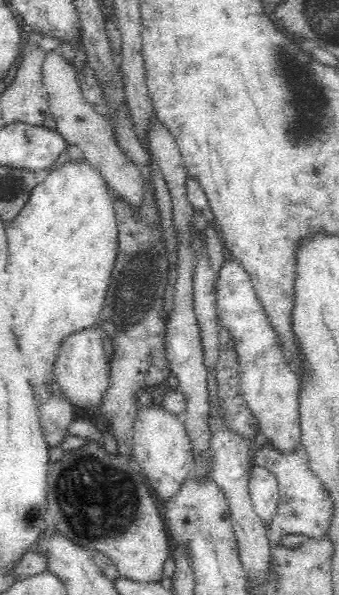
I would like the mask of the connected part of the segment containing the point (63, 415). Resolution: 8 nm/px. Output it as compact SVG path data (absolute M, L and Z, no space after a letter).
M51 395L48 402L39 408L40 427L47 446L55 448L69 434L69 424L73 420L73 404L65 397Z

